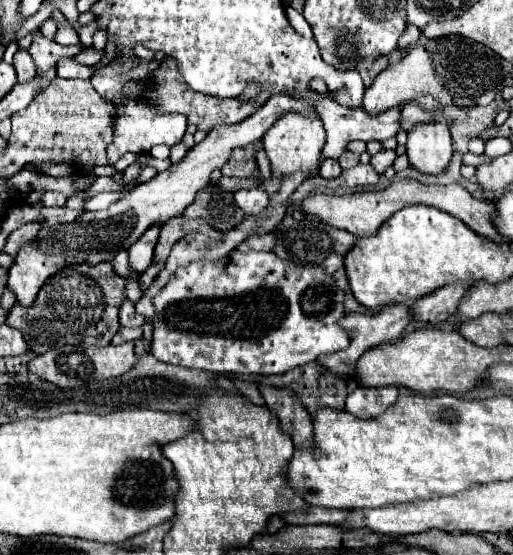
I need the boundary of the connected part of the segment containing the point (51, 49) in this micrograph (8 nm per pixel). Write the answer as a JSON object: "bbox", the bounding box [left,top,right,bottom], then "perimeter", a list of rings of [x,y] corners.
{"bbox":[30,30,84,72],"perimeter":[[[34,30],[34,40],[32,40],[32,46],[30,46],[30,54],[36,62],[36,68],[40,72],[48,70],[50,66],[56,66],[56,62],[64,56],[76,56],[78,52],[84,50],[84,44],[78,44],[76,46],[60,46],[56,44],[54,40],[46,38],[40,30]]]}

